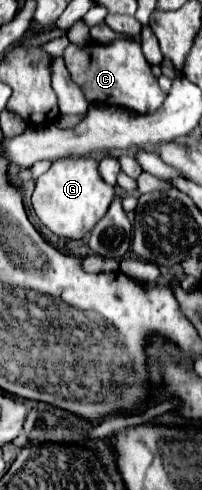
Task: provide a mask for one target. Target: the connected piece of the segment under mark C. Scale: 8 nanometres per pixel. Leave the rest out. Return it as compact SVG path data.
M116 40L112 44L90 42L84 48L70 44L64 52L64 62L88 102L108 102L110 106L126 106L138 114L152 114L166 98L166 92L158 86L158 78L152 74L152 66L146 62L140 42L136 40Z

